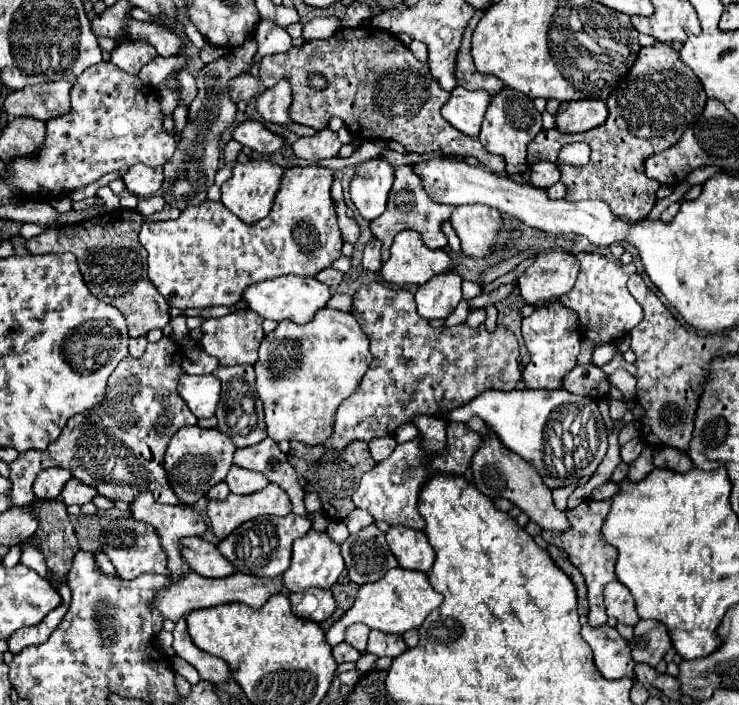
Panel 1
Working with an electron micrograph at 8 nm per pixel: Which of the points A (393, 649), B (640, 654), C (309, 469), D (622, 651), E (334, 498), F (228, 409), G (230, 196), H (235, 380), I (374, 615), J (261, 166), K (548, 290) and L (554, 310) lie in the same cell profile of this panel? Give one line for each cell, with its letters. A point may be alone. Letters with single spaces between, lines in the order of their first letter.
A
B
C E
D
F H
G J
I
K
L

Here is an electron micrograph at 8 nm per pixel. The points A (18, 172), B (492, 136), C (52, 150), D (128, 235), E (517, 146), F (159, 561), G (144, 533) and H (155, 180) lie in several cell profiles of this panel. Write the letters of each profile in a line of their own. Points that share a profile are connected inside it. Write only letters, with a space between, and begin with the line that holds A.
A C
B E
D
F G
H

